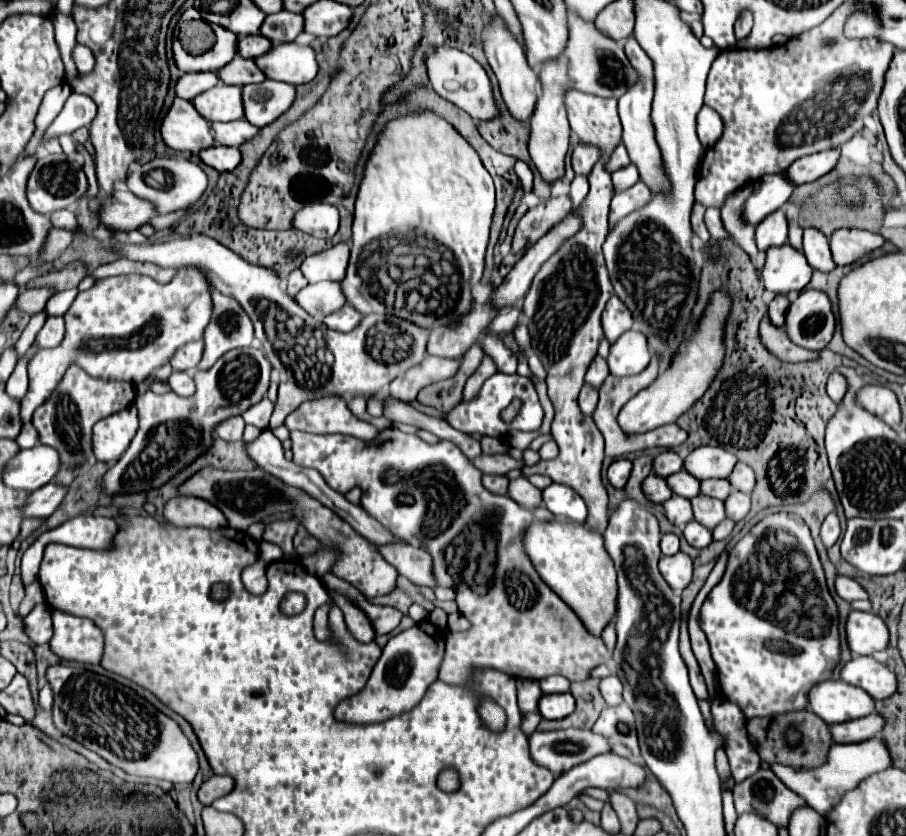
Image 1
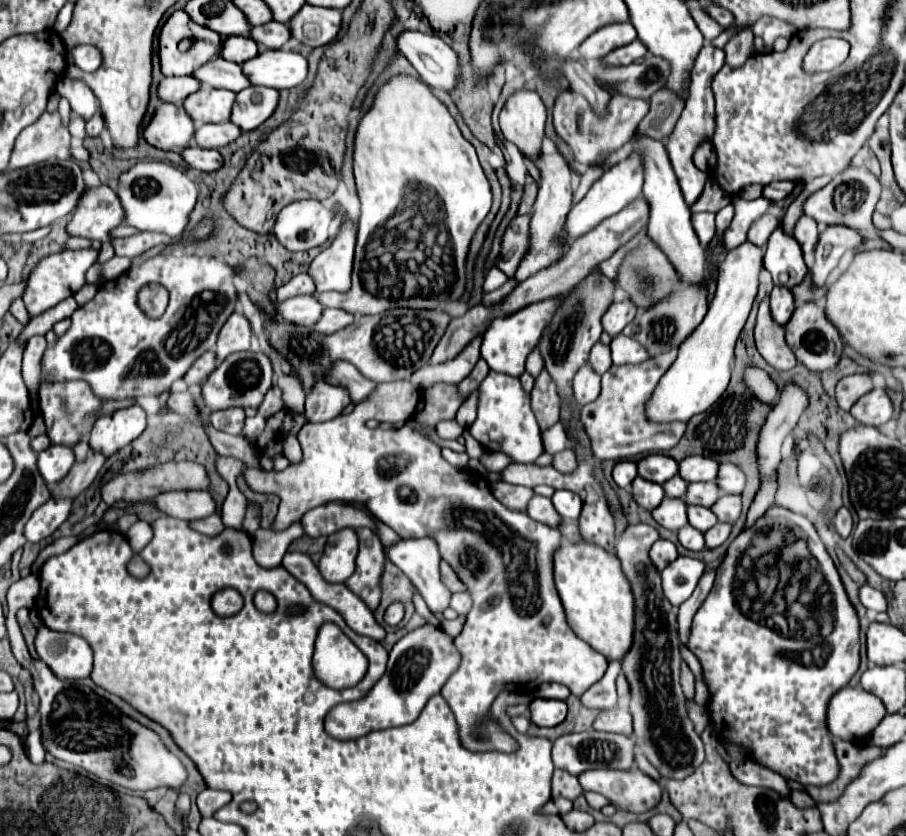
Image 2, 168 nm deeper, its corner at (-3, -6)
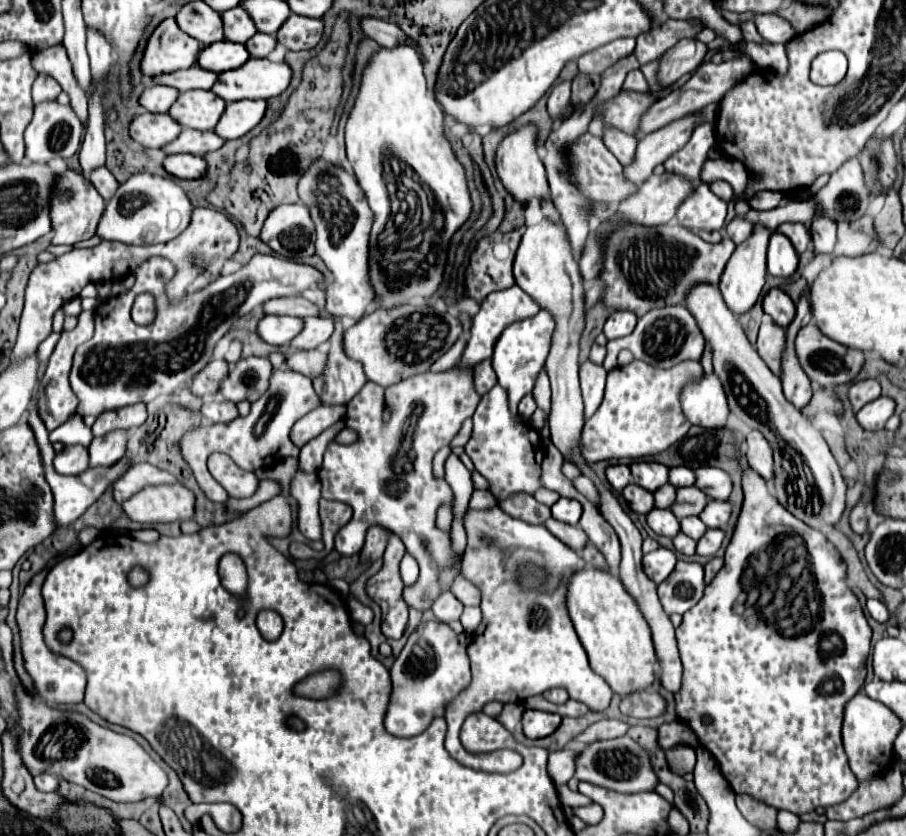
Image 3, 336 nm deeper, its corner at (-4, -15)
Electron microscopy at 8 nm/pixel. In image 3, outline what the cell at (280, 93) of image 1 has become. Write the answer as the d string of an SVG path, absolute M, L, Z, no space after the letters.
M237 101L229 103L225 109L225 115L221 115L217 127L213 129L221 139L237 139L243 137L247 131L251 131L261 117L265 115L265 101Z

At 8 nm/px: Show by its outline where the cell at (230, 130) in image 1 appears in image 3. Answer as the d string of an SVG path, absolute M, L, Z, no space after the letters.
M183 129L169 147L163 147L163 153L193 153L193 155L205 155L209 151L215 151L225 143L219 135L213 131L197 131L197 129Z

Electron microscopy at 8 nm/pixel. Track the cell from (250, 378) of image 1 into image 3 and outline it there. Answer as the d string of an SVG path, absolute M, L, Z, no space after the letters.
M245 357L239 359L237 365L229 371L229 375L223 379L219 393L237 403L241 399L257 401L269 387L271 377L271 363L263 357Z

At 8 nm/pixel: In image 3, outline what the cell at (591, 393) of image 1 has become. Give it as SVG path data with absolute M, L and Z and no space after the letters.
M587 359L579 369L579 377L581 377L581 389L585 401L585 419L589 419L603 401L607 371L603 365L597 365Z

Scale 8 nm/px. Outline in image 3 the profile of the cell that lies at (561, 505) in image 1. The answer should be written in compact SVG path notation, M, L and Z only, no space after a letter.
M561 497L561 499L551 507L553 519L563 521L563 523L569 523L569 525L577 525L577 523L579 523L581 511L583 511L583 509L581 509L581 503L579 503L579 501L565 499L565 497Z

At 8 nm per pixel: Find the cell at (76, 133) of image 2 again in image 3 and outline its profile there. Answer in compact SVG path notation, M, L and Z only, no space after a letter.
M63 43L33 55L33 69L37 73L53 75L59 81L59 85L69 93L71 105L73 105L75 113L79 115L79 119L87 121L87 97L85 97L85 91L81 91L81 87L73 75L73 69L71 69Z

